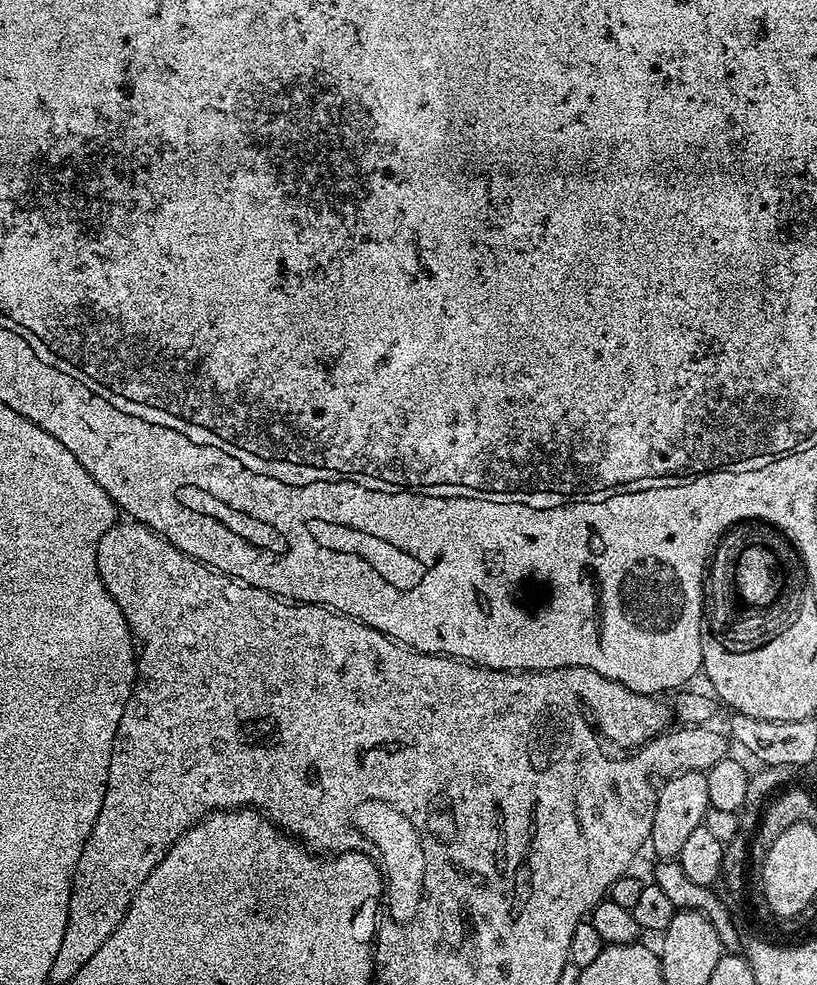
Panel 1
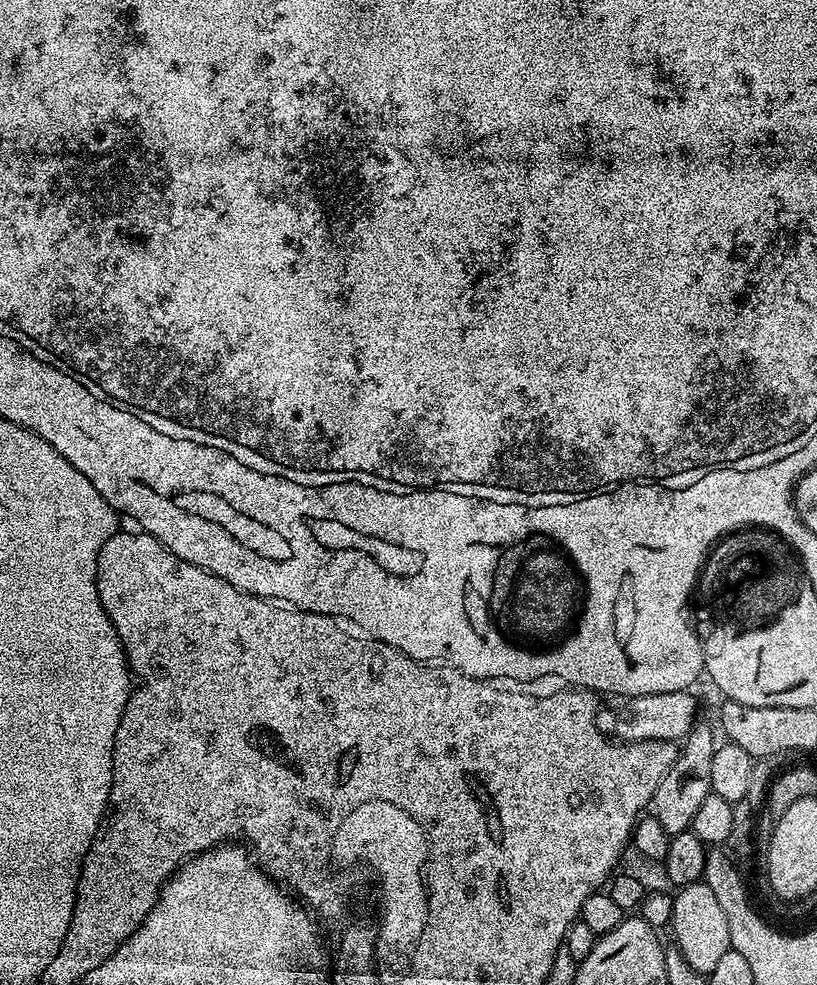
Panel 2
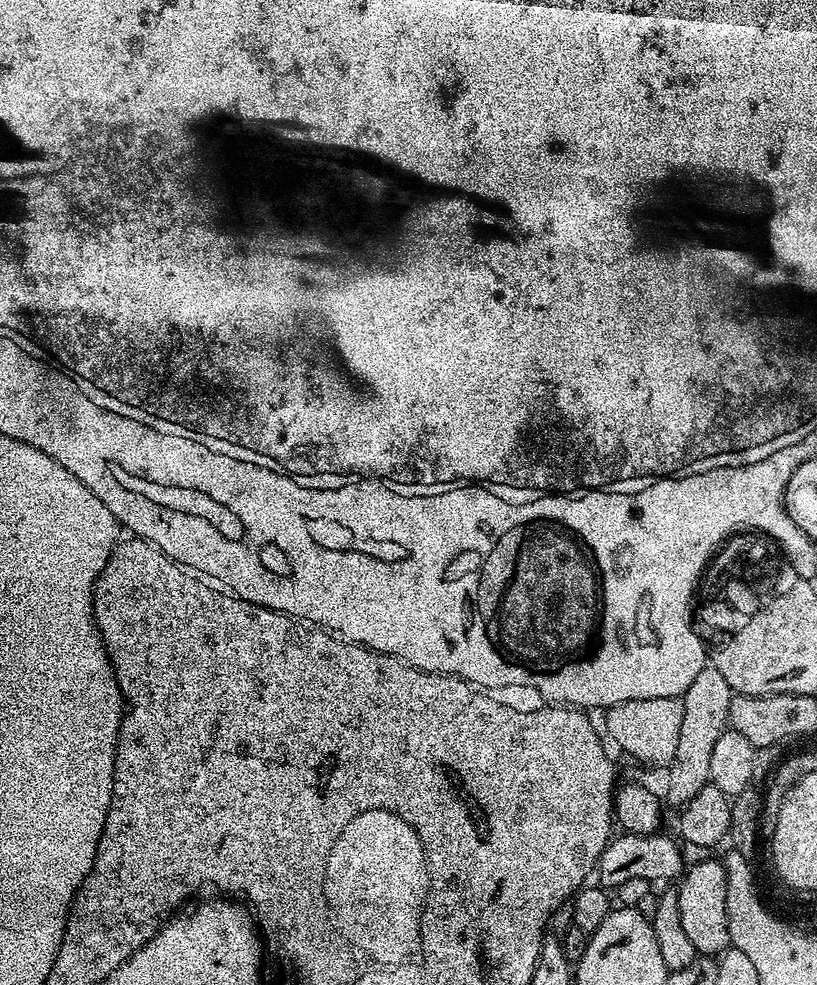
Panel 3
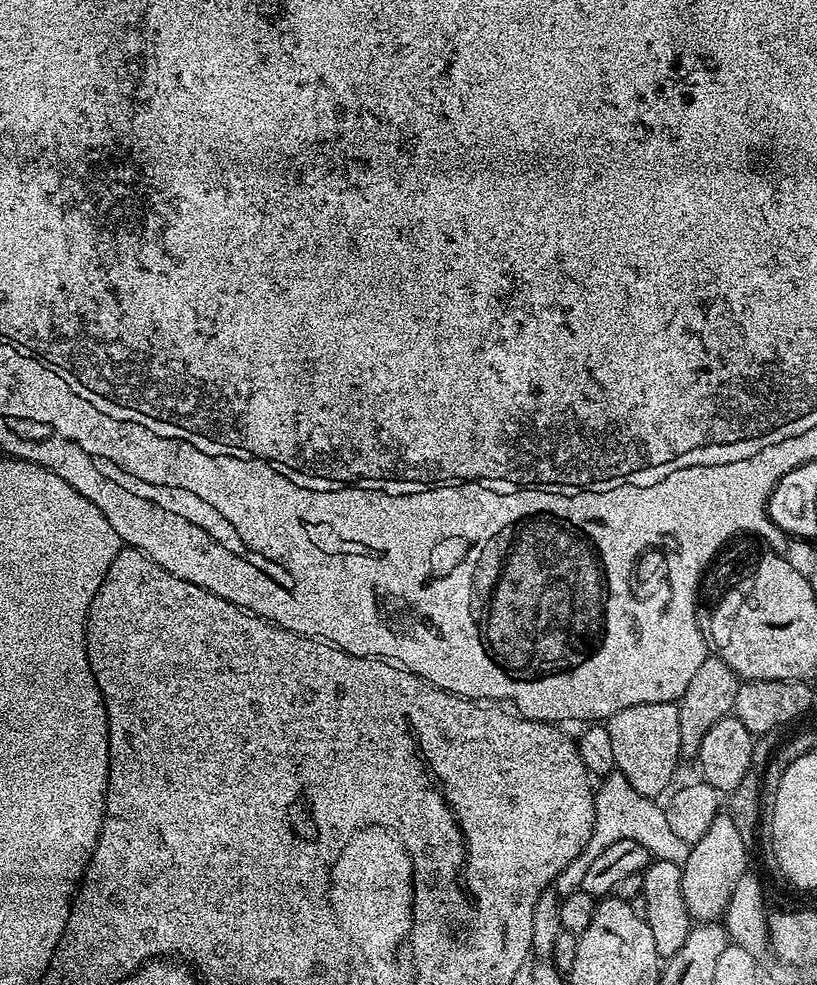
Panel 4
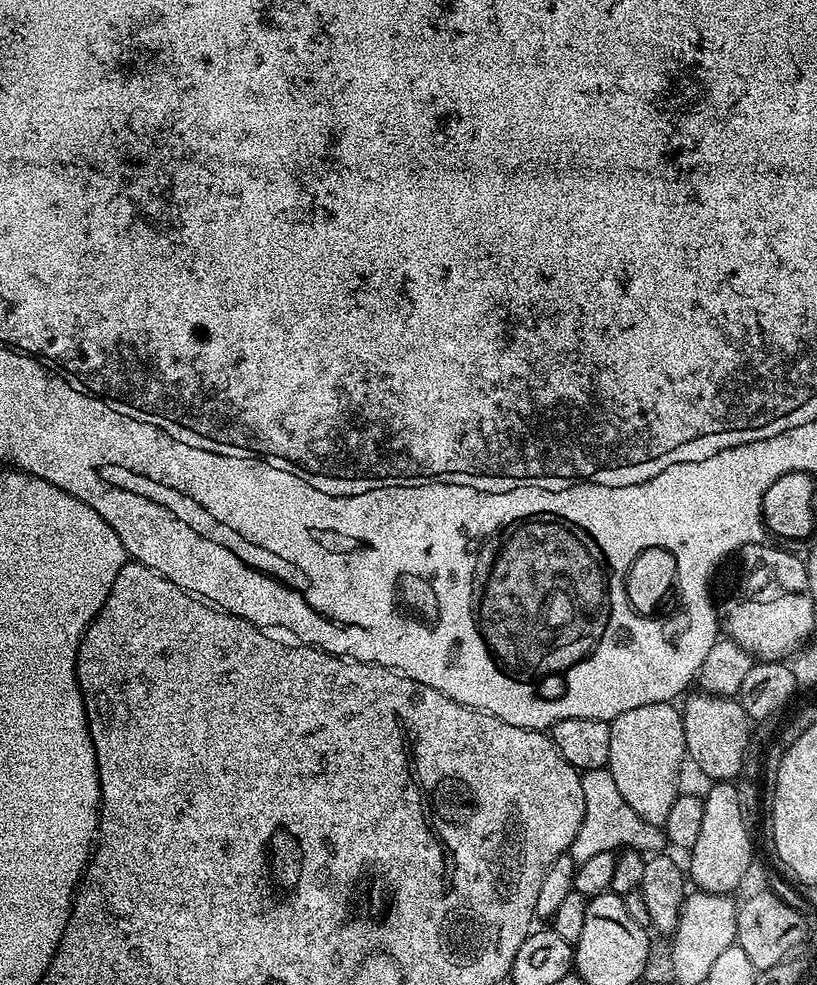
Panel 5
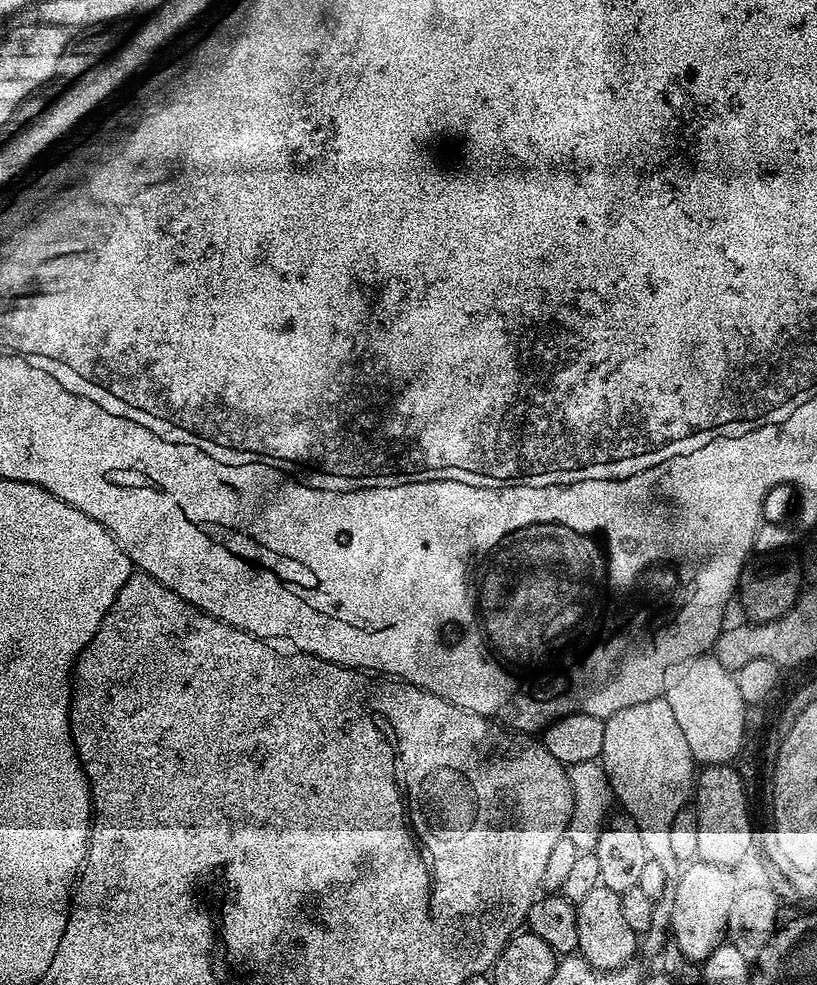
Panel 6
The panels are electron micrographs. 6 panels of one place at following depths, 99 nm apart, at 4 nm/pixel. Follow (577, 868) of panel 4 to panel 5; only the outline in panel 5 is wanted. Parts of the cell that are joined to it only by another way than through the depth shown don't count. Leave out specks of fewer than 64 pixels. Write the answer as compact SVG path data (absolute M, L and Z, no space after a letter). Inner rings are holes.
M607 768L580 772L582 782L582 798L585 810L582 814L582 826L578 826L578 834L574 838L570 855L580 865L594 854L602 851L615 853L617 850L630 849L641 854L660 854L665 851L666 837L657 825L646 822L626 806L626 798L614 786L614 778Z

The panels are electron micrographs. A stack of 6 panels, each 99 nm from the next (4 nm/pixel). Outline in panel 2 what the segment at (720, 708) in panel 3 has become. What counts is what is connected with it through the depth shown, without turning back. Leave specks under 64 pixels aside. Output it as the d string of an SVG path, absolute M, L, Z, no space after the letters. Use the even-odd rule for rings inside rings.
M703 722L697 723L692 731L684 737L680 756L670 766L670 770L658 782L658 790L650 805L651 815L661 823L662 830L671 838L680 832L687 832L694 822L694 813L702 806L702 801L712 795L710 782L710 762L714 758L718 740Z

